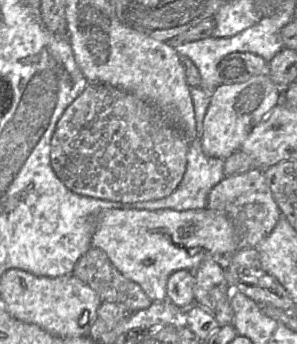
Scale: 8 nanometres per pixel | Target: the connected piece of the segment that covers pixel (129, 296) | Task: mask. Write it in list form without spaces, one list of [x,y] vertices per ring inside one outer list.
[[[91,246],[72,273],[90,286],[102,302],[118,304],[130,313],[146,309],[152,303],[142,288],[124,277],[99,248]]]

